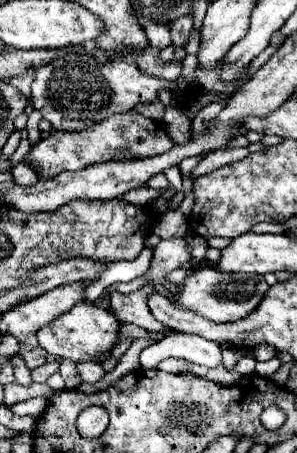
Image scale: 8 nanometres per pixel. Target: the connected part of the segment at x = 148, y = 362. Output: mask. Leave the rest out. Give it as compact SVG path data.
M172 333L162 341L146 347L140 353L140 365L144 369L156 369L156 365L168 357L186 359L190 363L204 365L204 367L218 367L222 363L222 353L218 343L200 339L198 335Z

